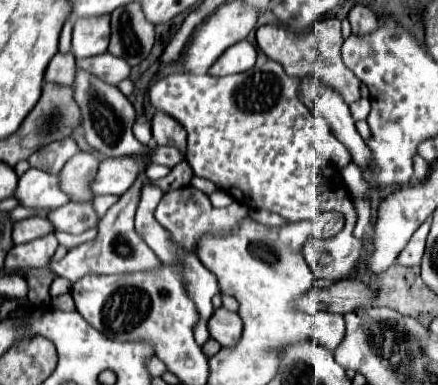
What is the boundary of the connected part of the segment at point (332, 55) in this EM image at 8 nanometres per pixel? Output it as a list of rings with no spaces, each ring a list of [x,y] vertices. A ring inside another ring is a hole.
[[[325,17],[325,19],[317,21],[313,25],[313,29],[309,29],[307,33],[297,33],[287,27],[279,27],[279,25],[263,25],[257,29],[255,35],[257,35],[259,49],[269,59],[279,61],[287,75],[303,77],[309,73],[317,73],[327,85],[331,85],[333,89],[337,89],[343,95],[345,103],[353,103],[353,101],[360,99],[361,82],[341,61],[343,37],[341,37],[341,21],[337,17]],[[323,35],[329,35],[329,37],[323,37]]]

